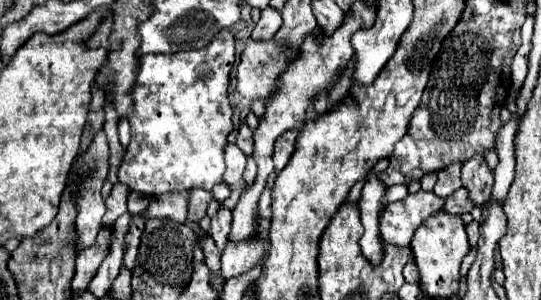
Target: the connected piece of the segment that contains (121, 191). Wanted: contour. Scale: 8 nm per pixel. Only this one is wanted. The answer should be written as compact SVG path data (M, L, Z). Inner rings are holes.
M116 184L112 188L112 194L106 198L106 214L104 214L104 226L114 224L118 216L126 212L126 202L128 202L128 192L130 188L126 184Z

